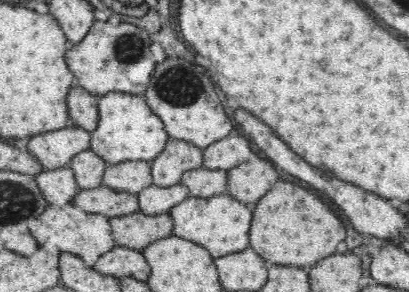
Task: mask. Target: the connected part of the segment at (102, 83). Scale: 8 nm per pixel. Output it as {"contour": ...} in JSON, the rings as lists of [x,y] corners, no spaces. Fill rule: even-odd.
{"contour":[[[96,21],[83,41],[76,42],[66,51],[64,62],[76,84],[94,96],[101,97],[110,92],[145,95],[157,65],[151,53],[152,38],[148,28],[140,28],[137,24]]]}

